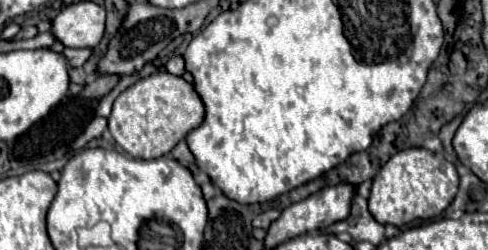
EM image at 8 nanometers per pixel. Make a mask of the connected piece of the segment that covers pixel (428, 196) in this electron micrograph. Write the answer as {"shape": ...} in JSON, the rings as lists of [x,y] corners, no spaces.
{"shape":[[[407,148],[389,158],[373,178],[369,210],[379,224],[403,226],[417,218],[437,218],[455,198],[459,176],[451,162],[427,148]]]}

